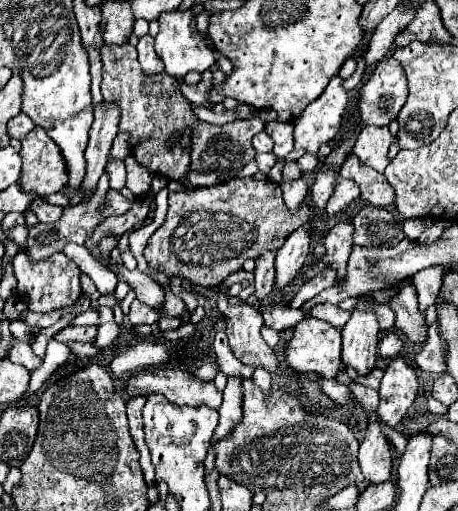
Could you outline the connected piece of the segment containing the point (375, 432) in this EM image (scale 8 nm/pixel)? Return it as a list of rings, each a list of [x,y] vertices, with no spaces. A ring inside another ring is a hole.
[[[369,423],[367,435],[359,447],[359,465],[367,483],[391,481],[391,469],[393,469],[391,449],[375,423]]]

